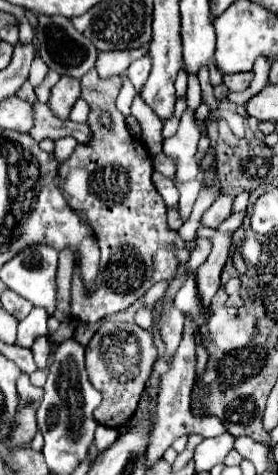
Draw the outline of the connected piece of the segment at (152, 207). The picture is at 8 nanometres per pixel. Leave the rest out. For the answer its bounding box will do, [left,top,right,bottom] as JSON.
[58,70,184,324]

